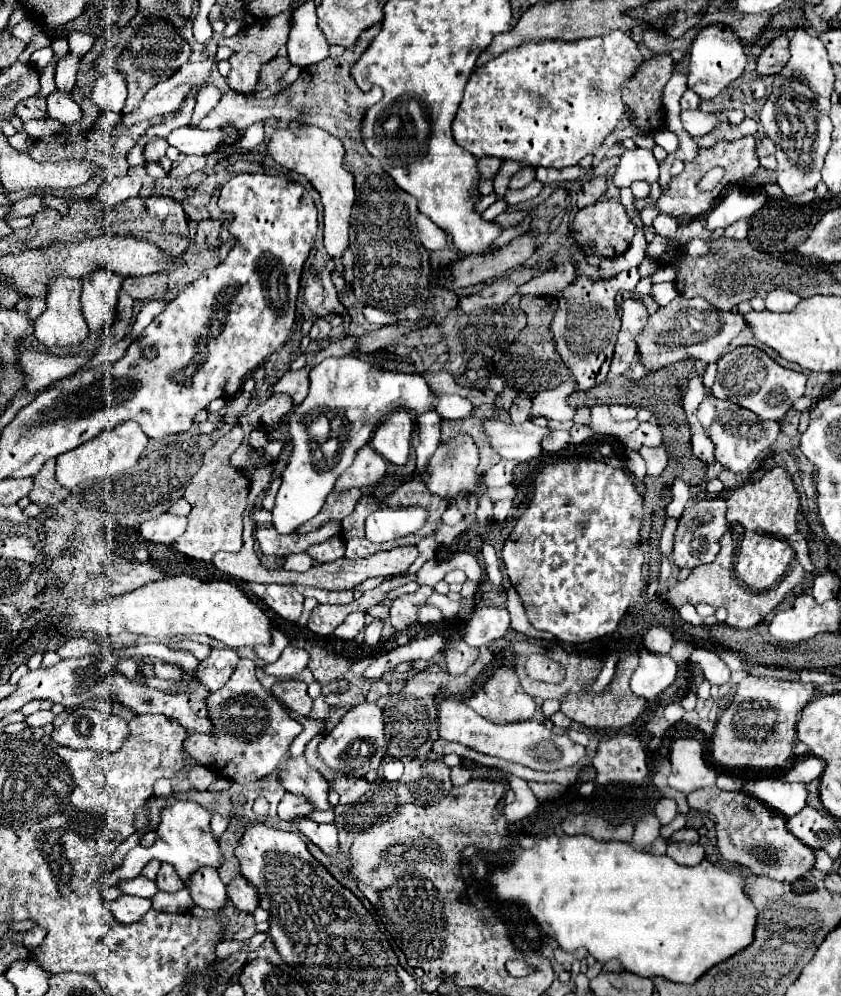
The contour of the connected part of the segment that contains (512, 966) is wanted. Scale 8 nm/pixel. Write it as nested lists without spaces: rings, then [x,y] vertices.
[[[509,961],[509,963],[507,963],[507,969],[509,969],[509,973],[511,973],[513,977],[525,977],[527,973],[533,971],[533,969],[531,969],[529,965],[525,965],[523,961]]]

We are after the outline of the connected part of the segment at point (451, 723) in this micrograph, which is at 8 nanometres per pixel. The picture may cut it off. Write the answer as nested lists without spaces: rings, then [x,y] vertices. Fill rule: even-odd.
[[[433,699],[433,705],[437,709],[437,721],[439,721],[439,737],[447,741],[463,743],[465,747],[471,747],[479,753],[493,755],[511,763],[519,763],[537,771],[557,771],[567,769],[579,763],[587,757],[587,751],[583,745],[573,743],[567,735],[555,735],[549,731],[543,723],[529,719],[525,723],[509,723],[509,725],[495,725],[477,715],[473,709],[465,707],[461,701],[453,699]]]

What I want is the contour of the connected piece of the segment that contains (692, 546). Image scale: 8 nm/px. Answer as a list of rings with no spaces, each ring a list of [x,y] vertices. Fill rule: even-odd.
[[[705,497],[699,499],[695,505],[687,507],[679,517],[679,527],[675,533],[675,547],[673,547],[673,563],[677,567],[697,567],[703,563],[715,561],[719,553],[719,539],[727,529],[725,519],[725,499],[723,497]]]

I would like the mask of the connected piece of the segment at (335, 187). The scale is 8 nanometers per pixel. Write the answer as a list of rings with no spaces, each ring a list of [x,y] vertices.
[[[309,127],[309,131],[301,131],[301,133],[279,129],[273,133],[271,141],[267,143],[267,149],[279,165],[305,175],[311,181],[311,185],[319,191],[321,203],[325,209],[323,211],[325,213],[325,249],[333,261],[341,261],[345,249],[349,247],[349,217],[351,217],[351,209],[355,201],[355,189],[353,189],[355,177],[351,171],[343,167],[345,165],[343,143],[337,137],[317,127]]]

